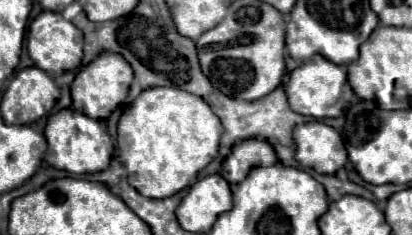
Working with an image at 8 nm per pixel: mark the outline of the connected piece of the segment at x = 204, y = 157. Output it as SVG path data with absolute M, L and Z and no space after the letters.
M147 88L123 110L119 118L119 160L129 172L129 184L135 186L139 194L147 198L169 198L179 190L191 186L197 180L199 170L203 170L217 156L221 134L221 120L203 98L183 92L179 88Z

